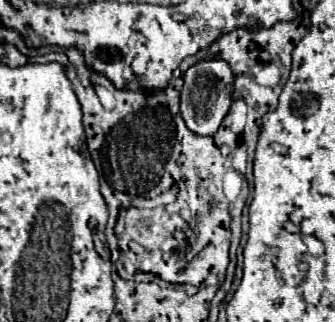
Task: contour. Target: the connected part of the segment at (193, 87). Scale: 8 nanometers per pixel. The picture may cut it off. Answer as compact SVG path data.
M210 58L210 60L200 60L194 66L190 66L184 72L184 88L180 92L180 110L186 126L202 136L210 136L218 130L220 122L228 114L230 102L232 102L232 90L234 90L234 76L222 58Z

